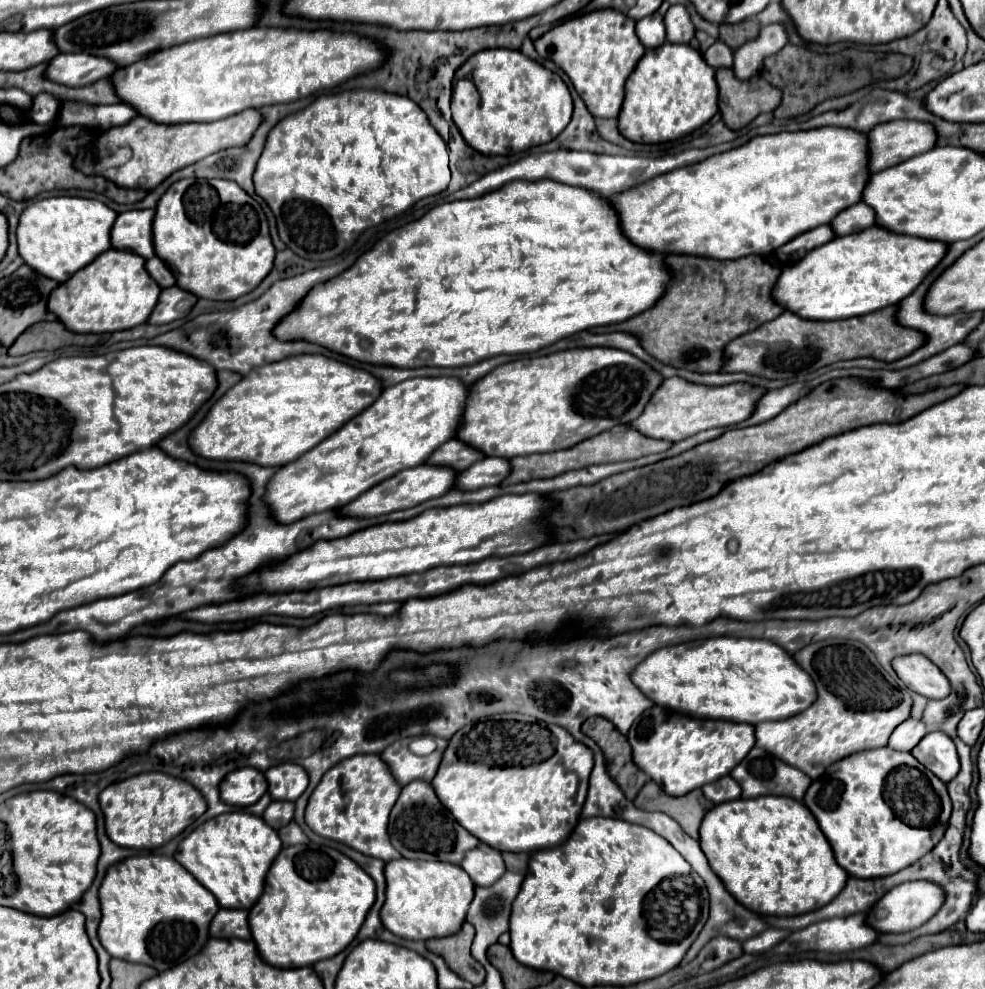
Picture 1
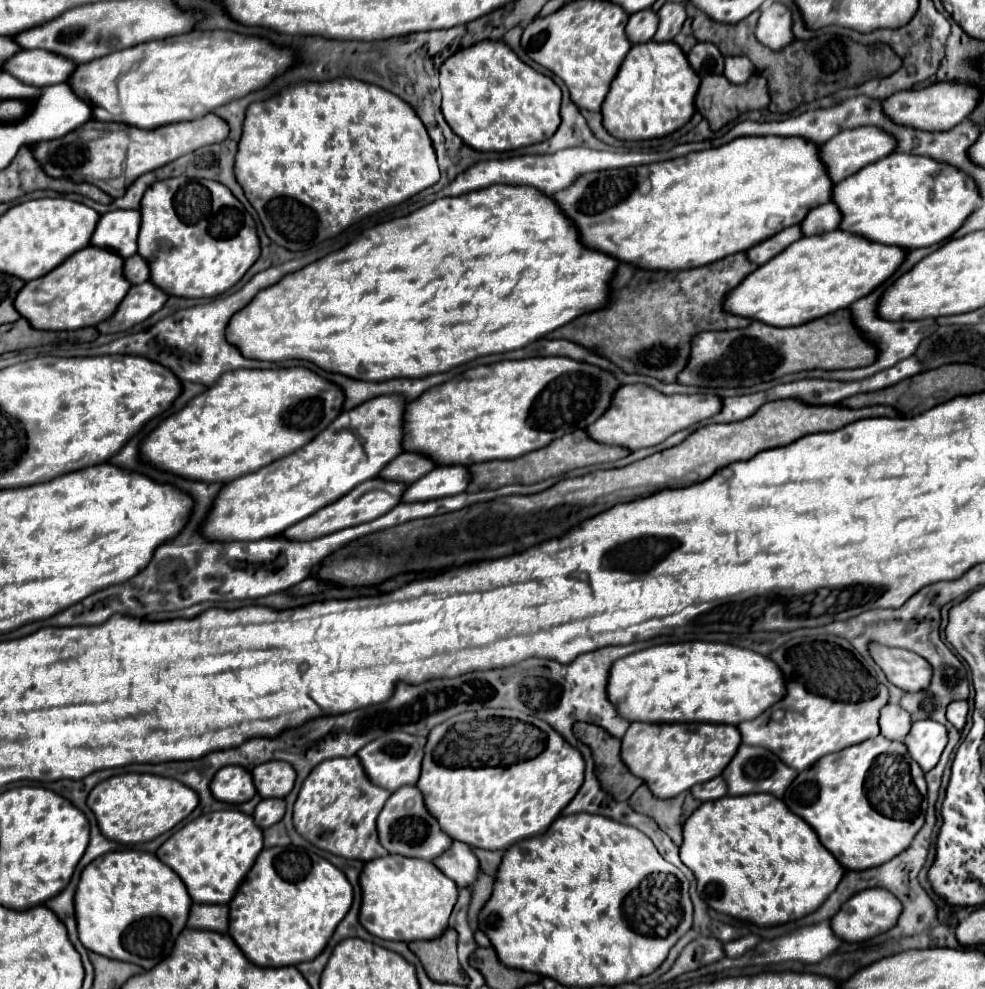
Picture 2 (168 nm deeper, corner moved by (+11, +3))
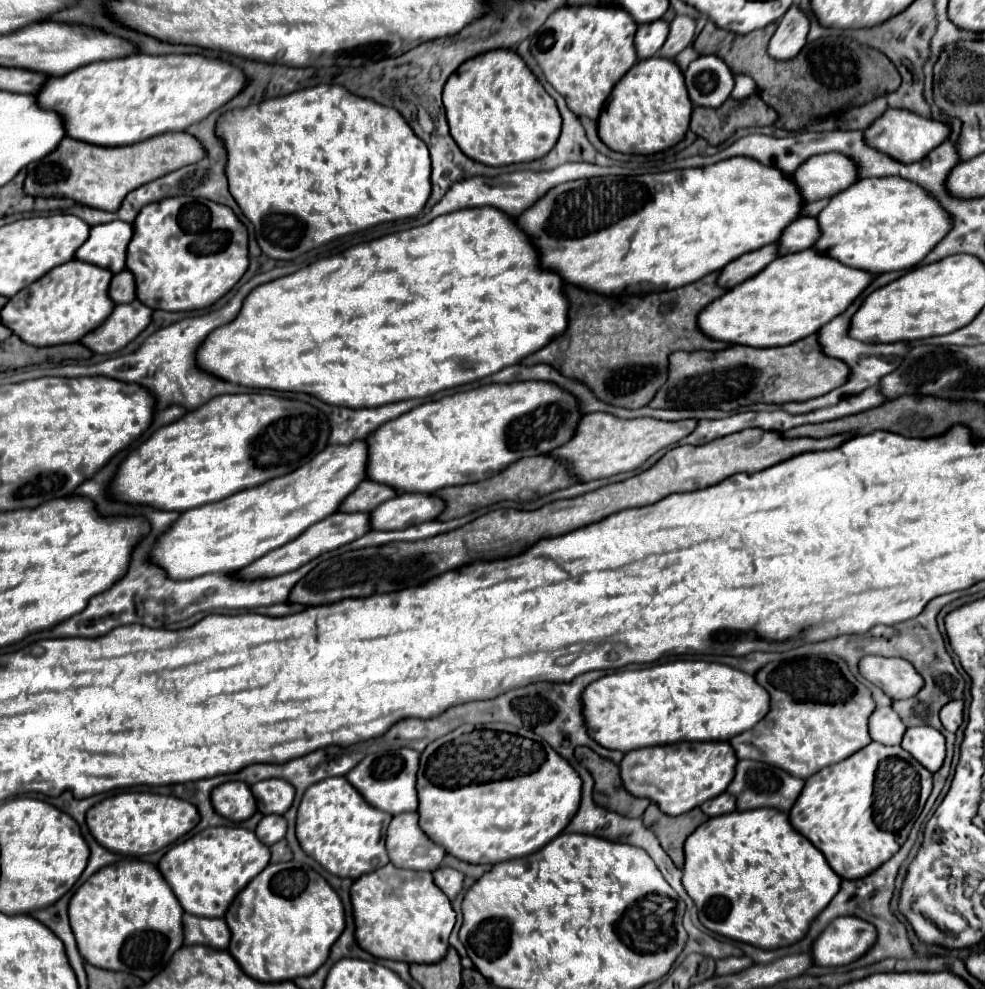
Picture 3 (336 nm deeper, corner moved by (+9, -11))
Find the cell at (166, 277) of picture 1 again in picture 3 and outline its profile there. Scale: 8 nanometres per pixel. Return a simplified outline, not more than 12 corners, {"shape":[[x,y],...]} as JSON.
{"shape":[[124,269],[112,277],[110,299],[132,303],[136,299],[134,275]]}

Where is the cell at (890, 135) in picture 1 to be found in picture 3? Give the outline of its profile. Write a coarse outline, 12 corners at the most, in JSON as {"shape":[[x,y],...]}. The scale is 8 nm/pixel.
{"shape":[[822,153],[792,175],[804,203],[858,181],[856,163]]}

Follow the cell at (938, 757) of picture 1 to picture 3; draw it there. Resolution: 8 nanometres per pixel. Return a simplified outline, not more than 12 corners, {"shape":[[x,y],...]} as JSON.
{"shape":[[908,727],[900,743],[928,771],[938,771],[946,739],[932,727]]}

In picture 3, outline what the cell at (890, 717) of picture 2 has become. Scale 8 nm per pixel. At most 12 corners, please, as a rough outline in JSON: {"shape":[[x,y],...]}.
{"shape":[[876,707],[872,741],[900,745],[906,725],[892,707]]}

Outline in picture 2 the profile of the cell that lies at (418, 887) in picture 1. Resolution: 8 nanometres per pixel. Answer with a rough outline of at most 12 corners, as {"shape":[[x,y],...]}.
{"shape":[[434,863],[364,865],[362,927],[390,941],[436,939],[458,885]]}

